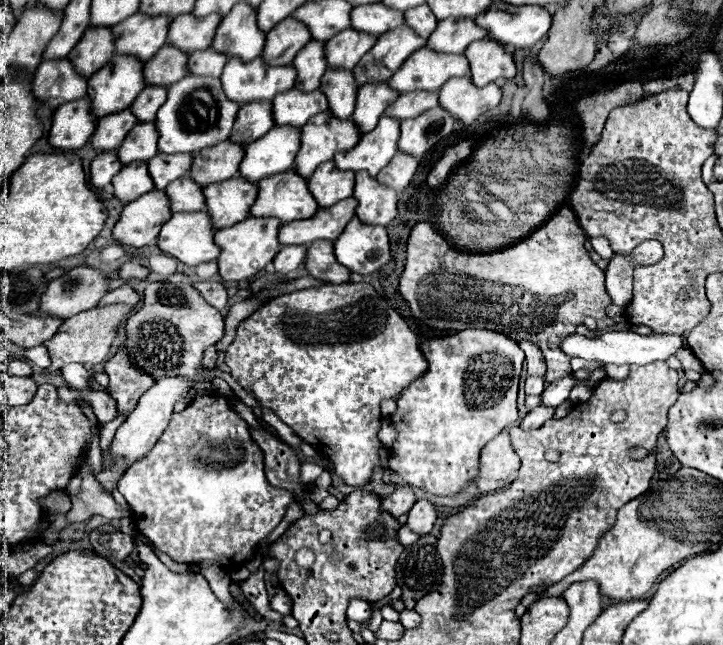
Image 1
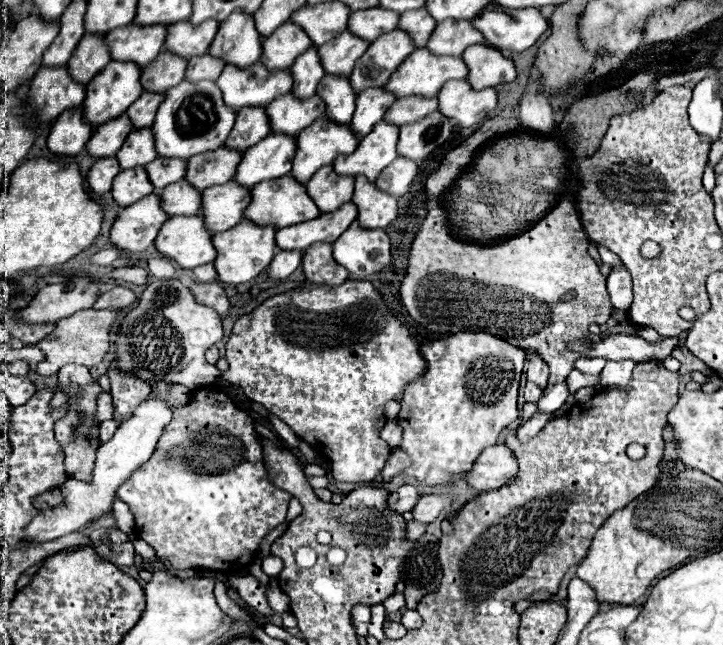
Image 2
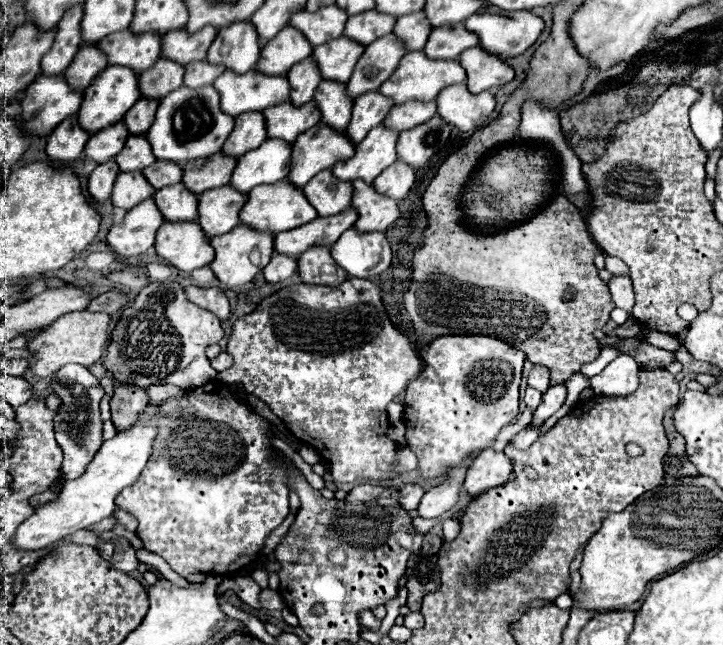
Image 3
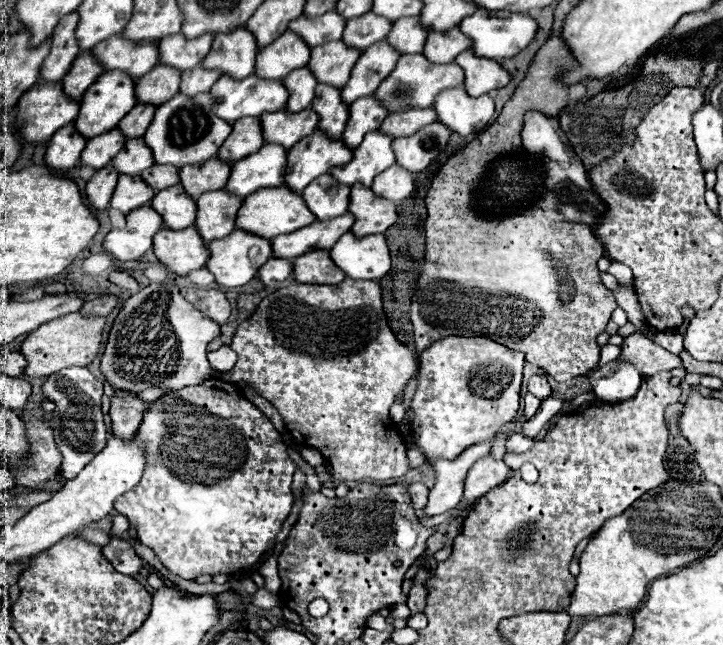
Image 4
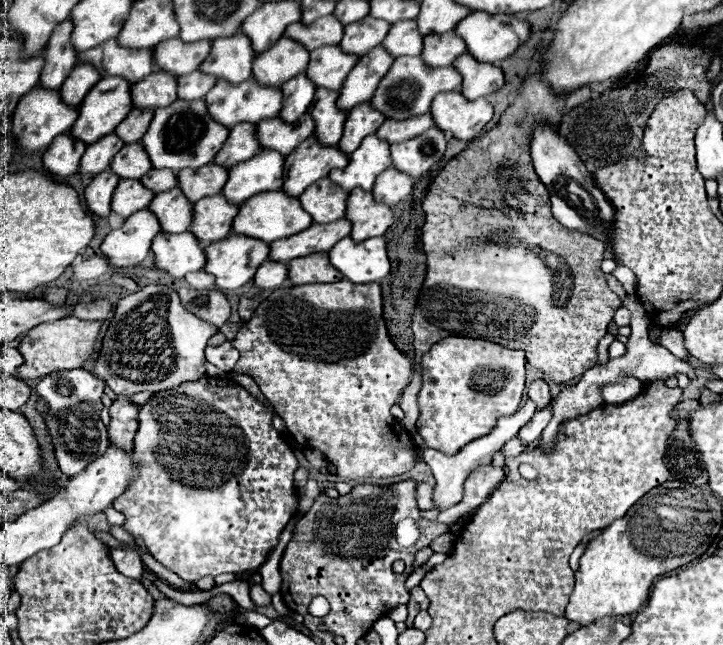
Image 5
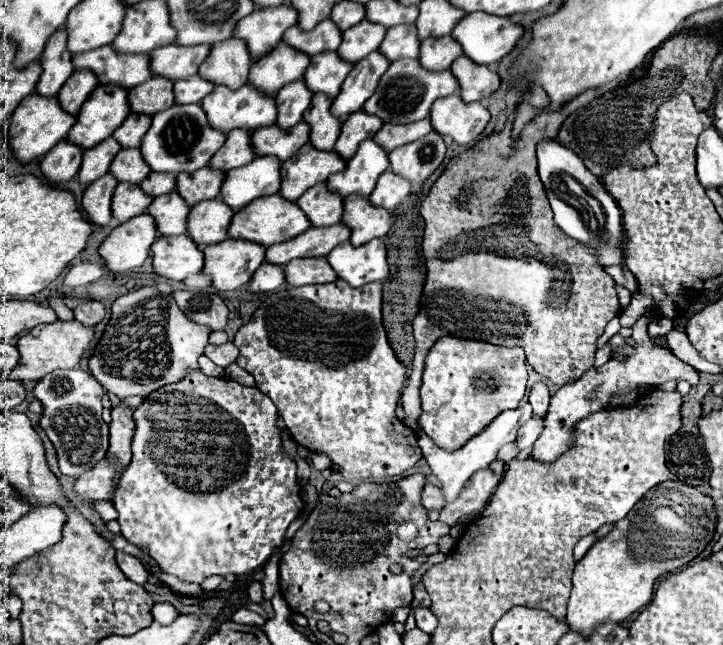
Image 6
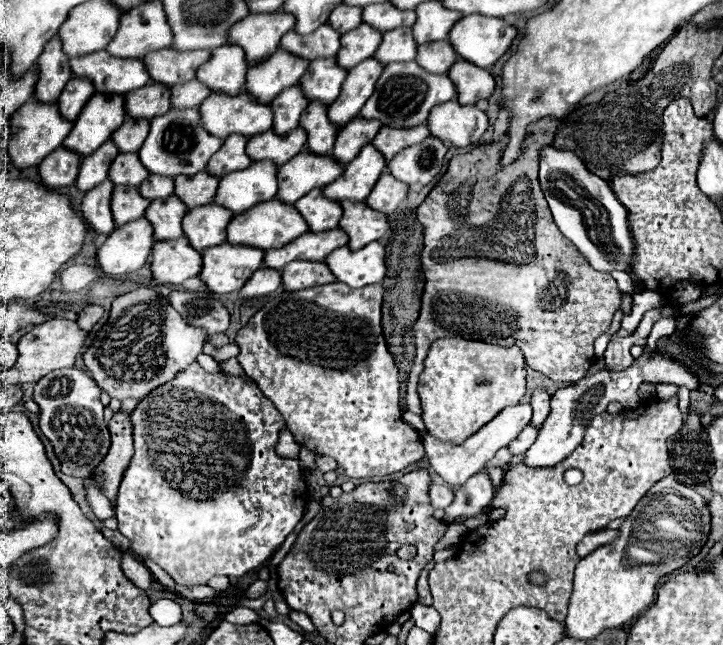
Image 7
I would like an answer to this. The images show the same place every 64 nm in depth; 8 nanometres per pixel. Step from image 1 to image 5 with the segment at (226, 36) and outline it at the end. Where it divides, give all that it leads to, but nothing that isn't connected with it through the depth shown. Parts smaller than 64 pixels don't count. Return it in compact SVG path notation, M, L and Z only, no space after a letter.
M238 32L232 38L218 38L212 42L212 50L200 64L200 72L212 74L218 80L226 80L230 84L240 84L252 76L254 56L256 54L252 54L248 38Z

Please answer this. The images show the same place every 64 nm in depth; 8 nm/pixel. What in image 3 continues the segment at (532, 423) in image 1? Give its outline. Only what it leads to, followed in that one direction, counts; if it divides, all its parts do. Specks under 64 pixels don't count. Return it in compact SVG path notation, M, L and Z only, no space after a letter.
M524 428L522 432L518 432L518 434L510 440L510 444L516 446L516 448L520 448L520 450L526 450L526 448L530 448L530 446L536 442L538 432L540 432L540 428L536 428L536 430L532 430L532 428Z

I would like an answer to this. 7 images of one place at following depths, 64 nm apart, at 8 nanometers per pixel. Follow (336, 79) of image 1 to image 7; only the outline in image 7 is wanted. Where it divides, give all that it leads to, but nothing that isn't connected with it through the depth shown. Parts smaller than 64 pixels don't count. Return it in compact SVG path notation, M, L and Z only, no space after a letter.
M308 106L300 118L300 128L308 136L308 150L316 156L324 156L332 150L336 140L336 126L328 122L326 106Z

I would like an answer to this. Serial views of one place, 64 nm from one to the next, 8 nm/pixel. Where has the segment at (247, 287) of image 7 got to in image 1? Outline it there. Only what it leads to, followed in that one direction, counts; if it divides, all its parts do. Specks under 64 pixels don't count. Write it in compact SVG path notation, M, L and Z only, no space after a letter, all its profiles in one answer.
M284 246L276 256L274 256L274 268L278 274L288 274L292 270L296 270L306 256L306 248L302 246Z

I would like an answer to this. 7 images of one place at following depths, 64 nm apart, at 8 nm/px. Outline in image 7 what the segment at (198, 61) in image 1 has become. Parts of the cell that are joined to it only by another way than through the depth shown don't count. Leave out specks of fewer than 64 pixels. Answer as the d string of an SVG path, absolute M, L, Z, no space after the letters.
M192 80L188 82L188 86L172 86L170 88L172 96L172 108L174 110L184 110L184 108L198 108L212 92L204 90L204 86L200 86L200 82Z

